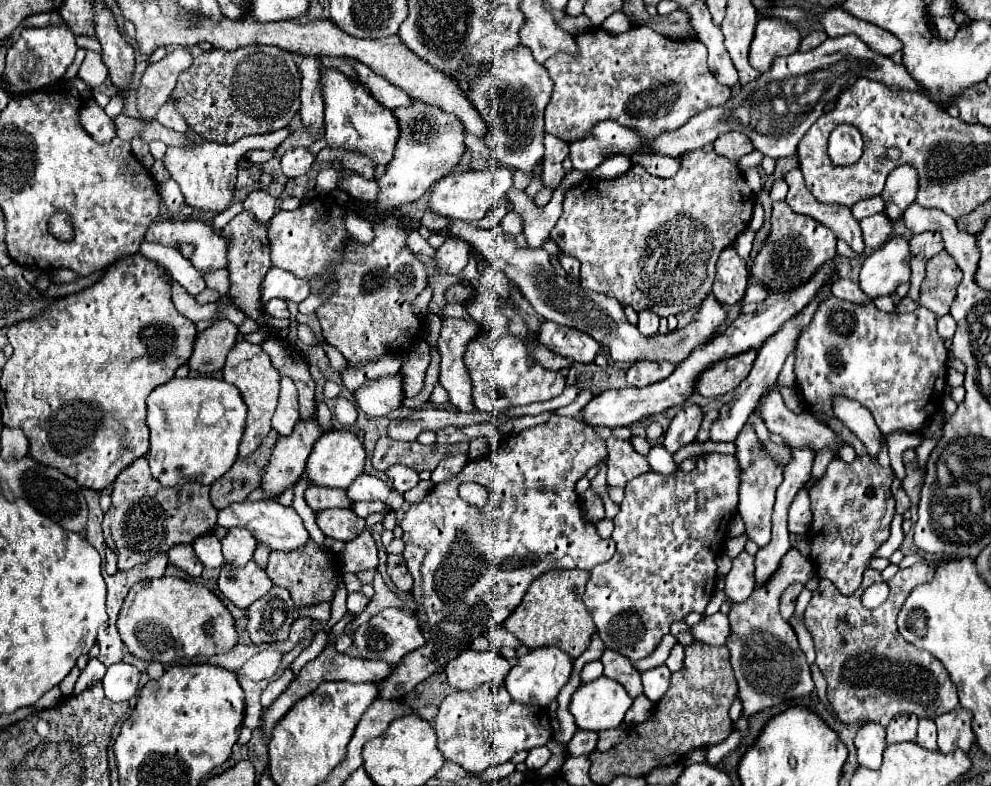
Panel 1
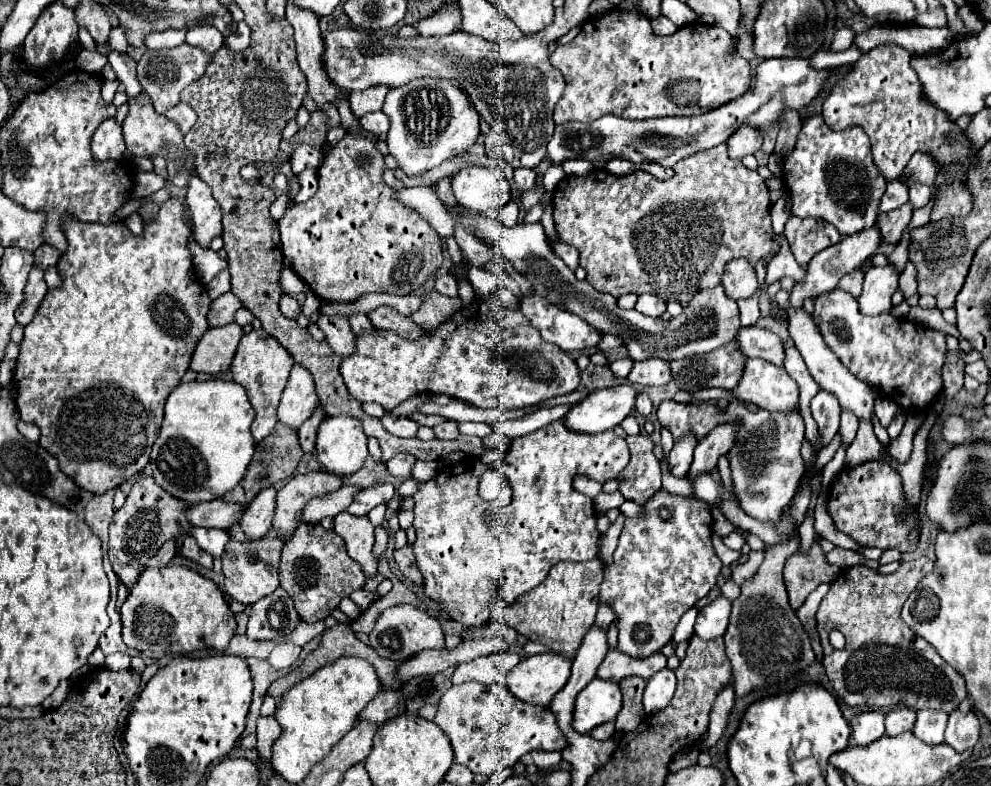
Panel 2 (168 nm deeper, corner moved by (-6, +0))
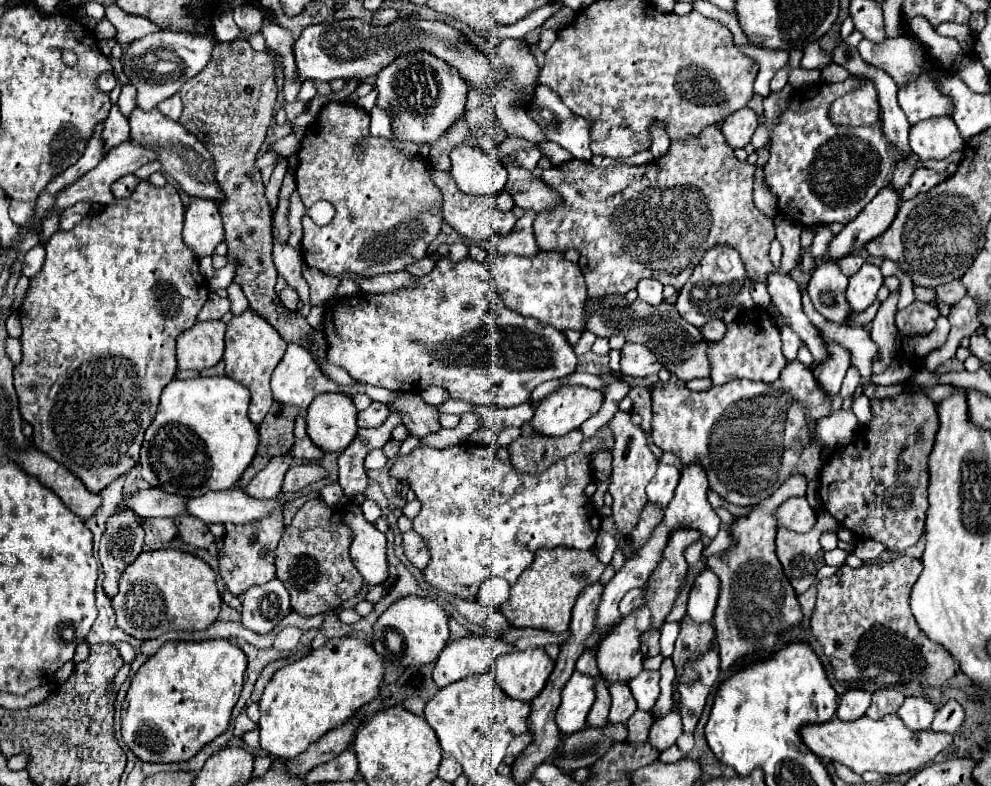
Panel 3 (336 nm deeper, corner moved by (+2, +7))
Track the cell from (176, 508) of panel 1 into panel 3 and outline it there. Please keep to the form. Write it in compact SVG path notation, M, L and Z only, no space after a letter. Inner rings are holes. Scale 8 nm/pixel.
M115 510L107 520L107 530L99 544L99 560L105 572L103 590L111 598L117 594L121 572L141 554L143 550L143 520L133 512Z

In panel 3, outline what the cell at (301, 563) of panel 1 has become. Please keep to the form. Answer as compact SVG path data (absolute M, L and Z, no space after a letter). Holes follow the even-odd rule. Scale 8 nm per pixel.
M321 498L307 500L295 514L293 522L285 528L281 542L275 550L277 578L285 584L291 596L291 608L303 616L329 612L353 598L363 578L349 558L349 530L341 524L343 512L329 508Z

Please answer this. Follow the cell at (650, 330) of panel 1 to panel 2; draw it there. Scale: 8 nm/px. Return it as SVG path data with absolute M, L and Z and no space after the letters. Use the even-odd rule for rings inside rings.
M645 293L637 299L635 309L649 315L649 317L659 317L661 313L665 313L665 301L653 293Z

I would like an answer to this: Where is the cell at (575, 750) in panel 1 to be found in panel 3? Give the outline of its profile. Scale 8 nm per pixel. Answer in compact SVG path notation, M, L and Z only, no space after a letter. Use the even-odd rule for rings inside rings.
M603 678L597 680L597 702L593 704L589 716L587 716L587 724L595 726L595 728L603 728L609 724L609 708L611 708L611 696L607 690L607 684Z

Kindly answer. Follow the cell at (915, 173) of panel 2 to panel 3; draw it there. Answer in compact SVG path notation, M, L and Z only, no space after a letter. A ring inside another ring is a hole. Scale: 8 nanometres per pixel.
M951 116L923 120L911 126L909 142L913 154L919 156L921 162L927 160L945 160L953 152L963 148L963 138L957 132L957 124L953 124Z

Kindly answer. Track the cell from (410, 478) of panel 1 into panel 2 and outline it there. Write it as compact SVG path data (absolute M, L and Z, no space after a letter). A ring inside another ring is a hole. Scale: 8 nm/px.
M399 453L395 455L389 463L387 463L387 469L391 475L395 477L411 477L411 465L415 463L415 457L409 455L409 453Z

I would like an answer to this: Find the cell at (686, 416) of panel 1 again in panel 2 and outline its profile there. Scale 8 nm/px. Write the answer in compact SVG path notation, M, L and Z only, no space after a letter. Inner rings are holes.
M687 435L685 439L681 439L681 443L677 443L671 453L669 453L669 471L673 477L683 479L691 467L691 459L693 459L693 449L697 445L697 439L693 439L693 435Z

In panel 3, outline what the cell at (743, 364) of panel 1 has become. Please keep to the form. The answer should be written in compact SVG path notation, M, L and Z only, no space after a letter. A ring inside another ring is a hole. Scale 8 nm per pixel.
M607 296L603 300L585 302L585 310L589 314L587 330L591 330L597 336L613 336L623 334L627 342L639 342L645 344L659 362L675 374L679 380L689 382L693 378L709 378L709 356L707 356L707 340L701 336L701 330L687 324L671 302L661 302L657 306L645 304L641 300L635 300L633 304L627 304L623 296Z

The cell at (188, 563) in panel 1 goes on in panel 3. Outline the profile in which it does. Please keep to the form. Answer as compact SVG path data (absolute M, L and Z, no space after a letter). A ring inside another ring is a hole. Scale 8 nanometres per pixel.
M187 514L177 516L175 524L177 524L177 530L179 530L179 538L193 548L209 548L215 542L207 524L203 524L195 516L187 516Z

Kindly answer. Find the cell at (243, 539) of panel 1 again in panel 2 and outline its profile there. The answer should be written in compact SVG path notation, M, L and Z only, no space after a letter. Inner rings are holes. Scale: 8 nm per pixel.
M265 487L245 509L245 515L241 517L241 529L251 539L261 539L271 527L273 511L275 511L275 487Z

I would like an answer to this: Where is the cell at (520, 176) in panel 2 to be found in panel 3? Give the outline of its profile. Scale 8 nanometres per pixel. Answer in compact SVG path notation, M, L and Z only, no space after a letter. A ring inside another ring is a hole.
M523 148L523 150L515 152L515 160L521 164L521 168L533 170L537 166L537 162L541 160L541 154L537 148Z

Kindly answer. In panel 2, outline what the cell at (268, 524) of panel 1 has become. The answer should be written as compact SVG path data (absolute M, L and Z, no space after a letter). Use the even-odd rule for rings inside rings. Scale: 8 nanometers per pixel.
M213 499L209 503L197 503L187 509L187 519L195 527L217 527L227 529L241 519L243 505L225 503L223 499Z

